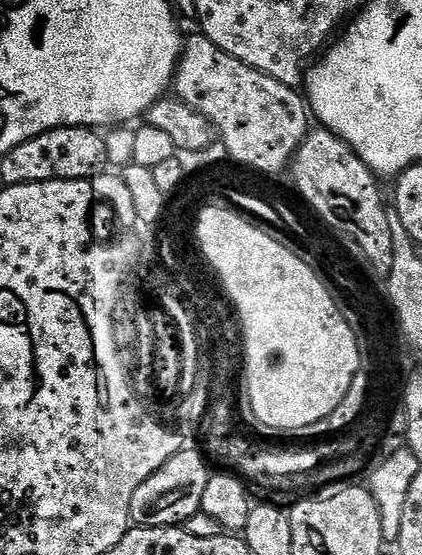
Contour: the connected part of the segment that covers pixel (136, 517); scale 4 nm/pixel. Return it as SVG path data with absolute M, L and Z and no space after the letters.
M181 449L174 457L170 457L170 461L166 461L166 465L162 465L162 469L158 469L158 473L146 477L146 481L138 485L138 490L134 492L130 501L130 513L135 526L179 527L199 513L202 493L206 493L210 468L209 460L199 450L196 451Z

